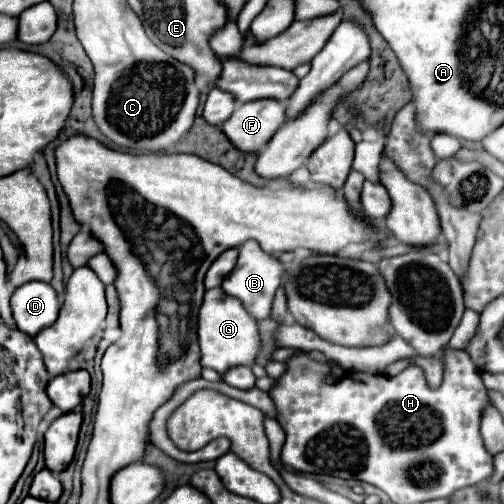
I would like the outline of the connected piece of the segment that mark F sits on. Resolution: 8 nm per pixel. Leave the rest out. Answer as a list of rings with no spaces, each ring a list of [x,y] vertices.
[[[251,100],[247,104],[239,104],[221,130],[239,150],[257,152],[285,124],[285,120],[285,106],[277,100]]]

